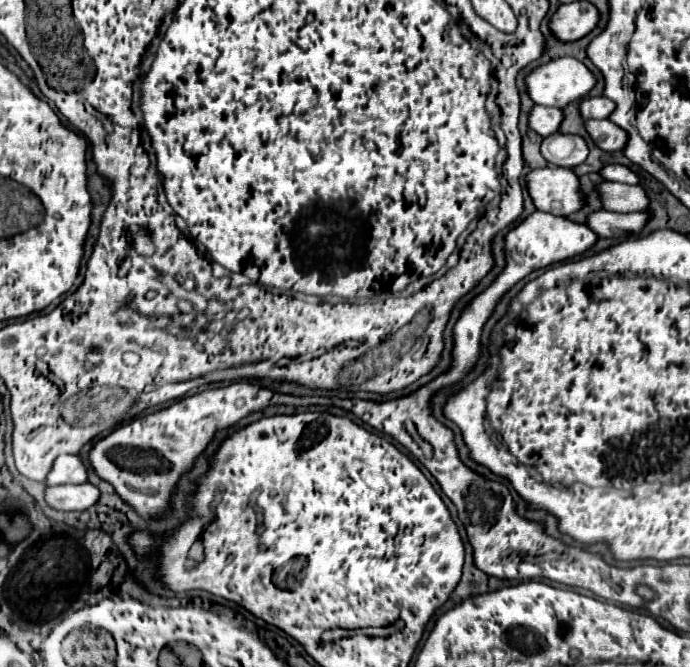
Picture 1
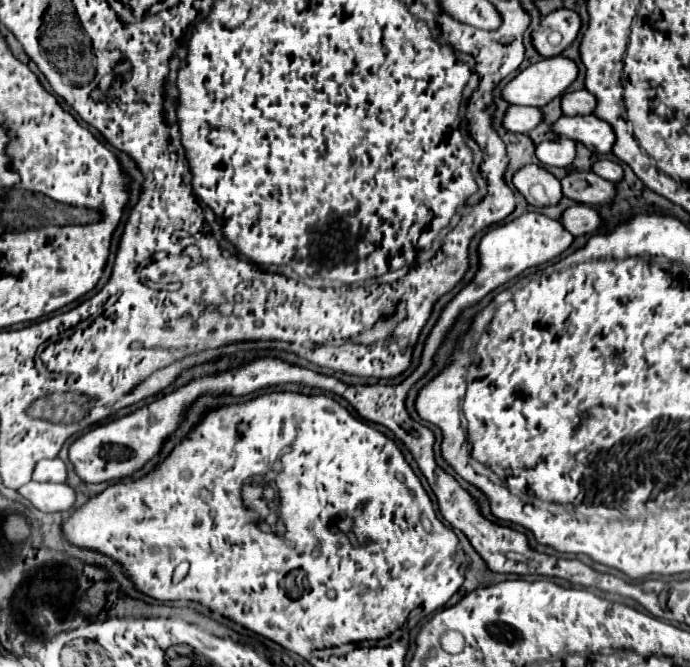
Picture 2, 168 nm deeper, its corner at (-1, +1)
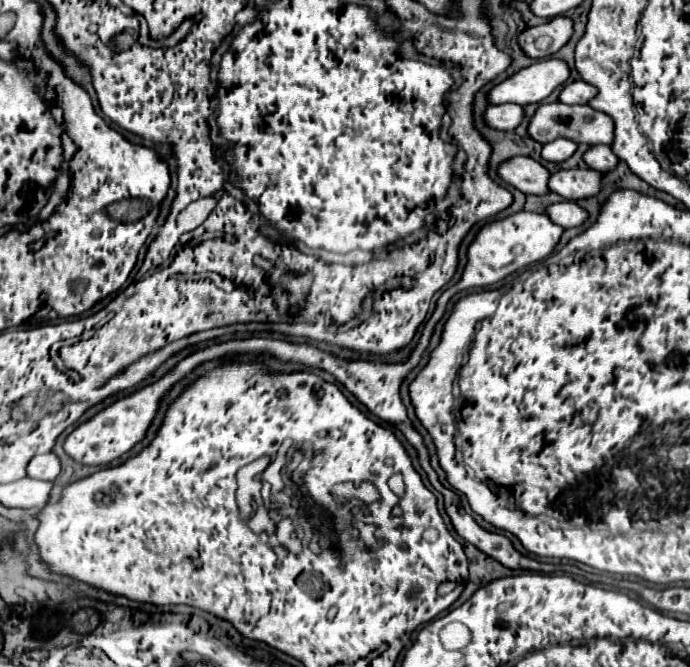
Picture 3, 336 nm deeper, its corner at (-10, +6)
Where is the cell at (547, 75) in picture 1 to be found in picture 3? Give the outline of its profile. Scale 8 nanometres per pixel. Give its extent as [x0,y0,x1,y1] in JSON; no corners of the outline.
[487,59,569,105]

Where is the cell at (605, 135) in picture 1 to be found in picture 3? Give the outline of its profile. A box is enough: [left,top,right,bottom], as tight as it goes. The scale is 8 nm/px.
[527,103,613,145]

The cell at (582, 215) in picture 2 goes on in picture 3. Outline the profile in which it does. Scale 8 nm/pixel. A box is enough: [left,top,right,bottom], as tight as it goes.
[545,201,587,229]

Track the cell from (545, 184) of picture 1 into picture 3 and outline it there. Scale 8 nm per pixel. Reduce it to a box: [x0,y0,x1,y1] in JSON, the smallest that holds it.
[497,157,549,195]

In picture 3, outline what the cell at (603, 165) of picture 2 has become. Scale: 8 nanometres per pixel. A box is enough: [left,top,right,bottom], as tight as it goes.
[583,145,619,171]

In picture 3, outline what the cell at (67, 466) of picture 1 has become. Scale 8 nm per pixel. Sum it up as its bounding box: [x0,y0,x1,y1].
[27,453,61,481]

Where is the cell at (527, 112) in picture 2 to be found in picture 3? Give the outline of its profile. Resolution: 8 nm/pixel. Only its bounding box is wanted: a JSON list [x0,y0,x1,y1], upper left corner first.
[483,103,523,131]

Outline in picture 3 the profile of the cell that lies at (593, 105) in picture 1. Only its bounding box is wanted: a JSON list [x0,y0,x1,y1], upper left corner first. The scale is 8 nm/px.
[559,81,597,105]

